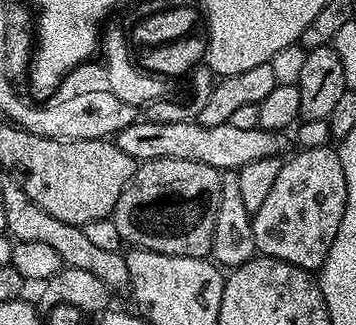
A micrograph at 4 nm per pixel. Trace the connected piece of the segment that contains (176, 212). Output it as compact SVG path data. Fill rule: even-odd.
M160 158L141 162L111 215L119 236L133 248L208 259L215 212L219 212L221 176L222 171L195 160Z

